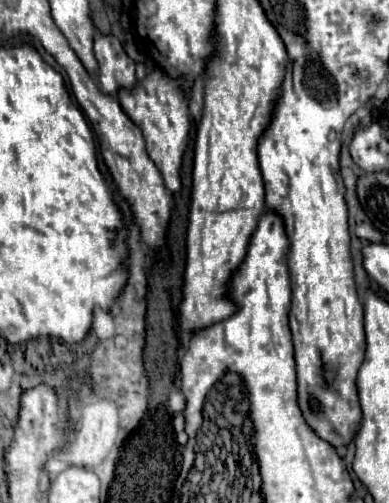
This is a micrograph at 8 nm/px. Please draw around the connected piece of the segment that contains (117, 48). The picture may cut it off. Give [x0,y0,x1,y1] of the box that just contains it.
[95,33,135,95]

